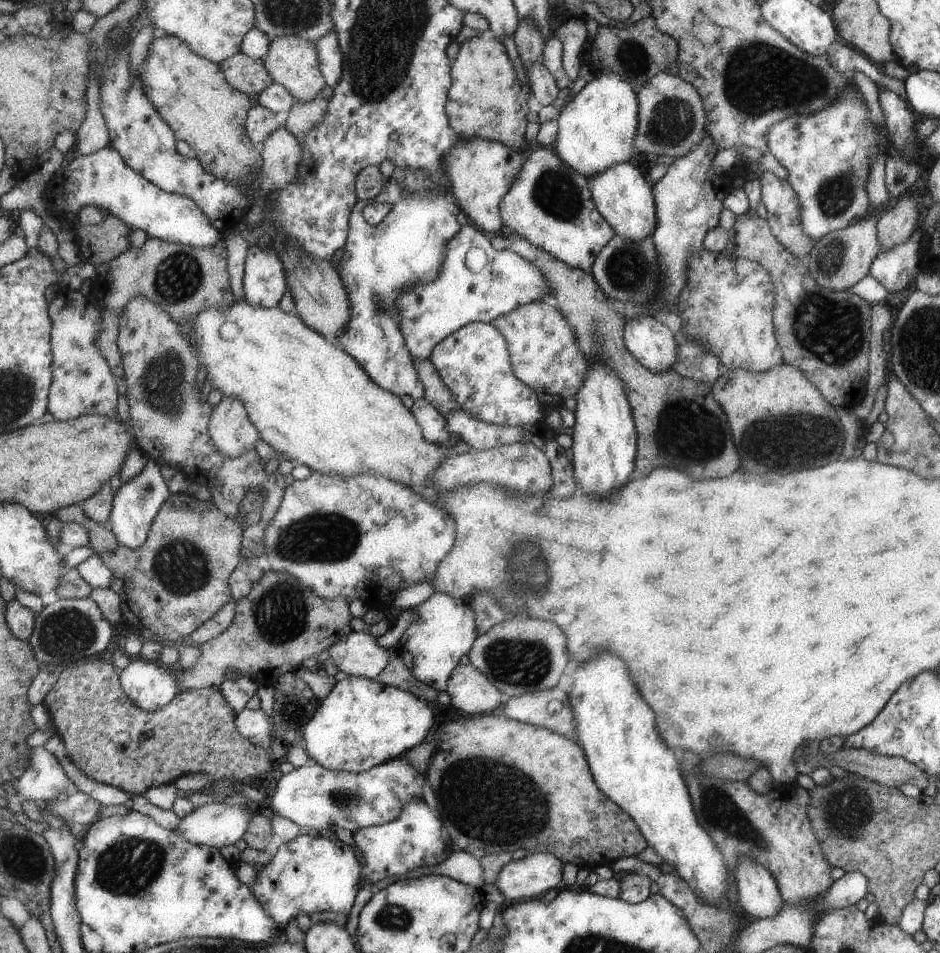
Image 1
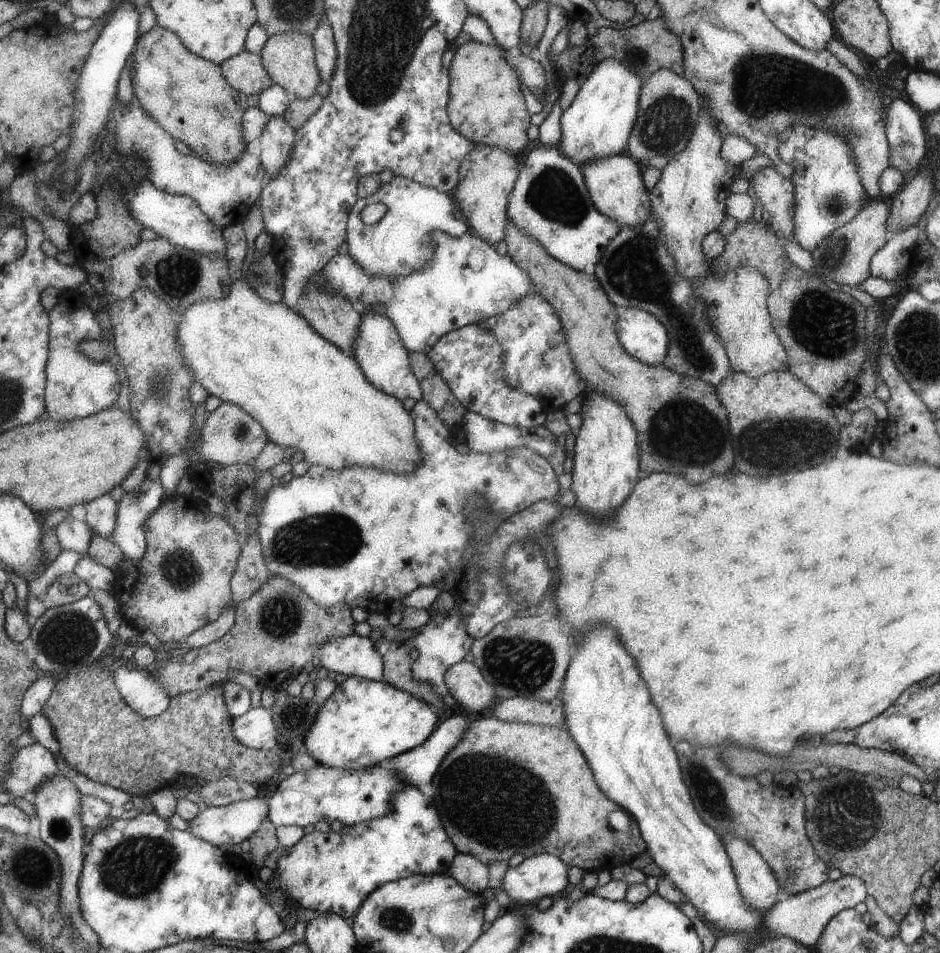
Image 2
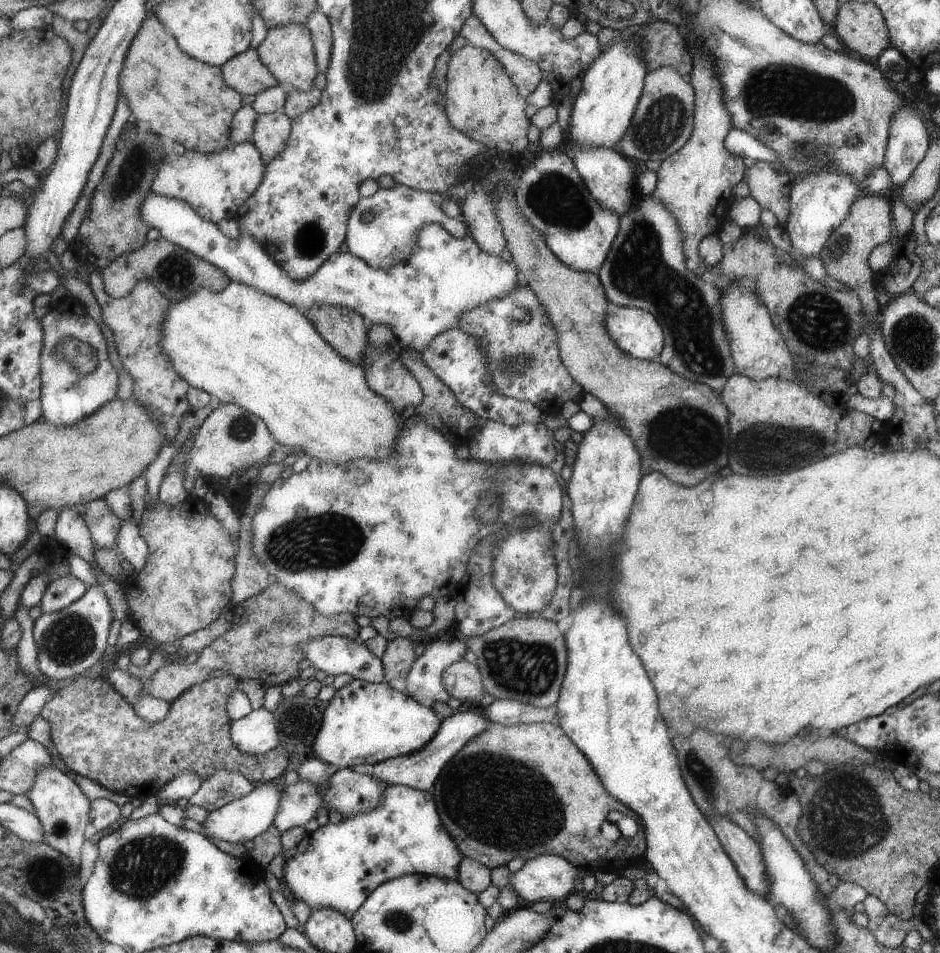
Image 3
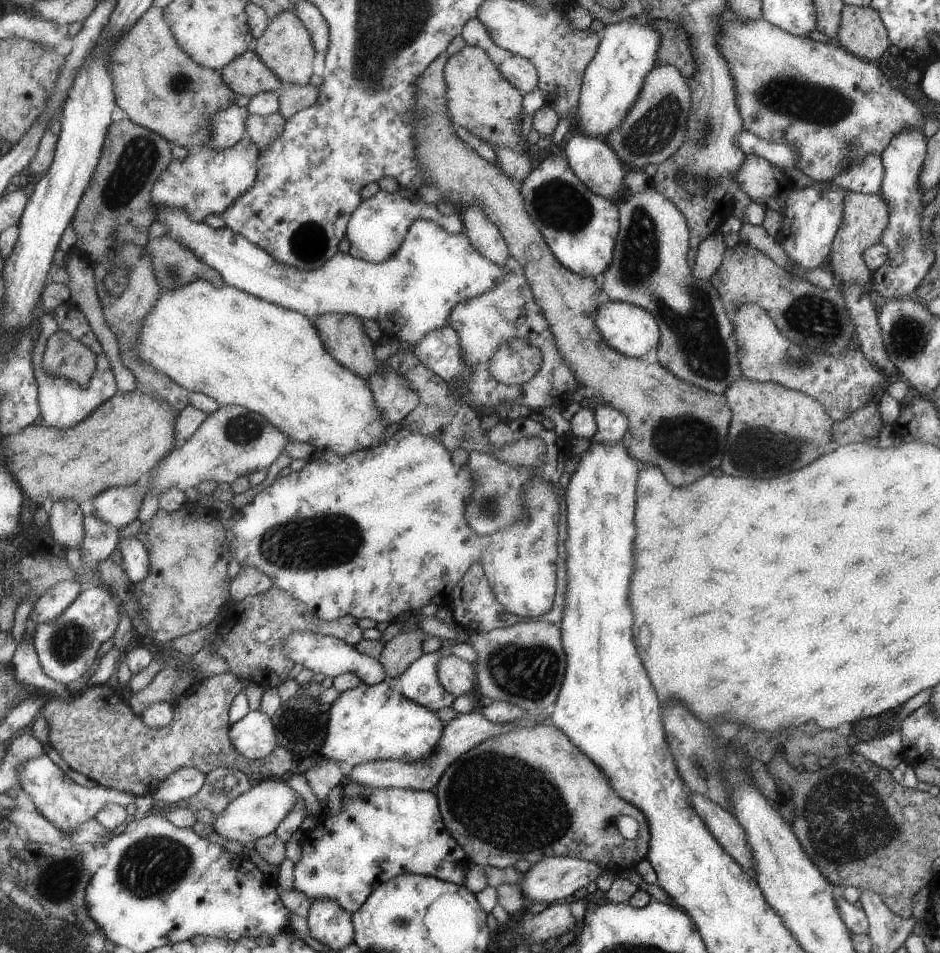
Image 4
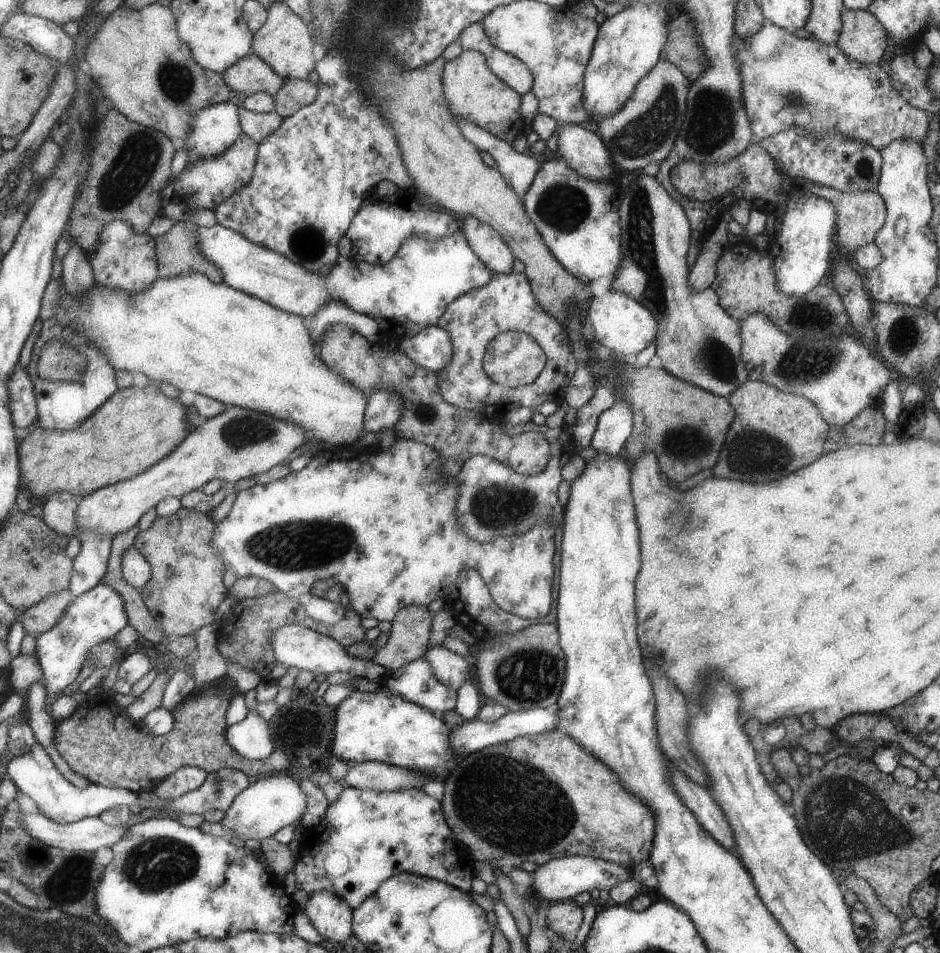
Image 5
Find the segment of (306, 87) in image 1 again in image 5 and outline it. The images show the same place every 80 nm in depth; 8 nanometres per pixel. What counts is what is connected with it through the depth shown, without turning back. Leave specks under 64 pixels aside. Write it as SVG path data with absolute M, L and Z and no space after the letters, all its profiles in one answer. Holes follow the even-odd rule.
M275 1L266 10L266 19L252 35L251 52L256 53L281 76L286 79L307 79L307 74L313 68L313 40L307 32L307 26L301 22L301 17L292 11L285 3Z

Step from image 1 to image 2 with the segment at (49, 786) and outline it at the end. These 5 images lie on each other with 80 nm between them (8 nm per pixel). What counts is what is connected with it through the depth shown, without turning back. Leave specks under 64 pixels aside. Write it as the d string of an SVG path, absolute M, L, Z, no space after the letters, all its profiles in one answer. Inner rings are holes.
M41 743L23 747L10 765L12 774L3 782L13 797L32 800L35 793L61 773L55 755Z

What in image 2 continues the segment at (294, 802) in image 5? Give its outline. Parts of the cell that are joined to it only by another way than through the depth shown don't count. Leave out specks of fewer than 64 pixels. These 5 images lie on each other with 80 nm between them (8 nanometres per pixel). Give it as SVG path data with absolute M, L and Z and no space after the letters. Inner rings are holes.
M259 794L247 800L235 801L225 806L202 806L201 810L187 821L186 831L194 837L204 840L213 846L237 844L245 840L253 831L257 830L263 819L268 815L268 802Z

